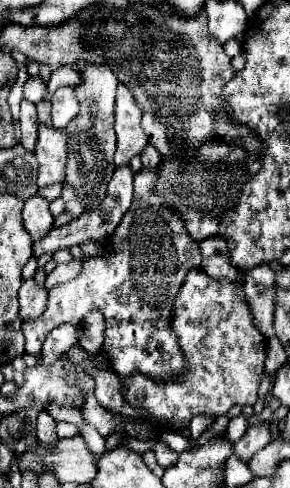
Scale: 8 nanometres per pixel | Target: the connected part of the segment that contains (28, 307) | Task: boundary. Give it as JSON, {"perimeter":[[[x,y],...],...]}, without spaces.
{"perimeter":[[[24,280],[18,290],[20,300],[20,318],[34,320],[46,310],[46,290],[42,286],[36,286],[34,280]]]}

